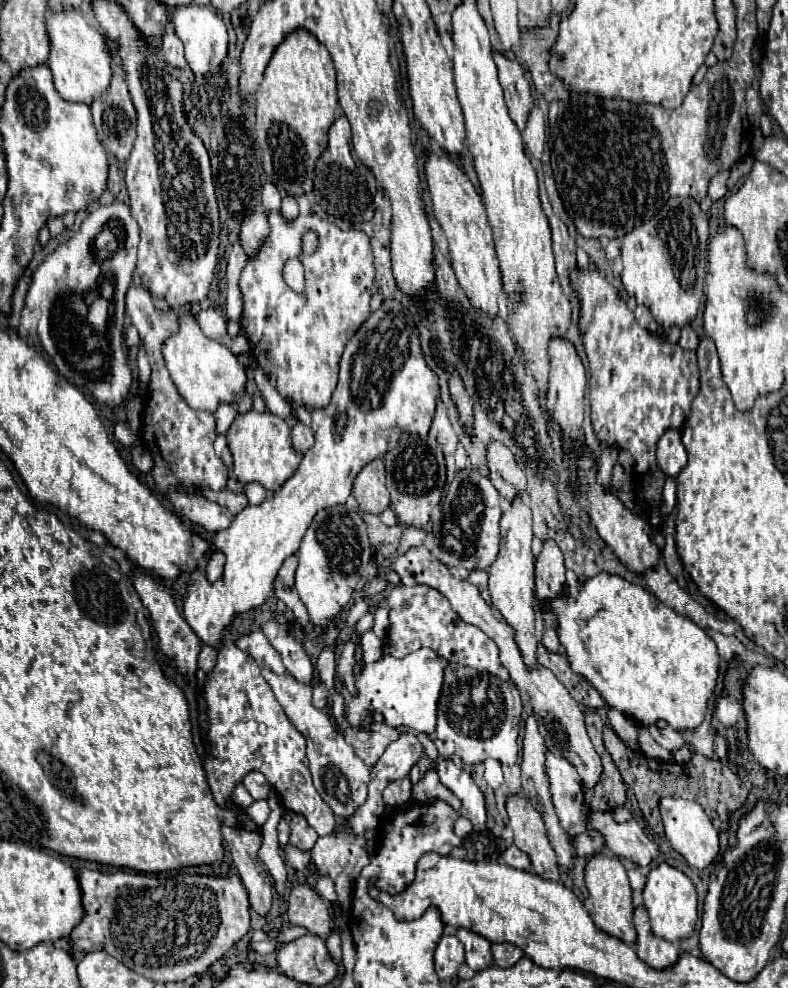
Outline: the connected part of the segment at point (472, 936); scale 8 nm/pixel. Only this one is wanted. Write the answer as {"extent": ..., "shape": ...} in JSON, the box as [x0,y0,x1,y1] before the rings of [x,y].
{"extent":[455,930,493,970],"shape":[[[457,930],[455,936],[463,942],[465,946],[465,962],[471,970],[483,970],[487,966],[493,964],[493,956],[491,956],[491,942],[485,940],[483,936],[471,932],[471,930]]]}

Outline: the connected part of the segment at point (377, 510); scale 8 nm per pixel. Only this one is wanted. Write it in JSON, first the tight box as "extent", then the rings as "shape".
{"extent":[353,460,389,514],"shape":[[[373,460],[361,468],[353,482],[353,494],[359,508],[369,514],[381,514],[389,508],[389,492],[385,486],[385,466],[383,460]]]}

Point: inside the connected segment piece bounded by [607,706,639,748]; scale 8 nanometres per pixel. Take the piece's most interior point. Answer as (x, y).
(626, 729)

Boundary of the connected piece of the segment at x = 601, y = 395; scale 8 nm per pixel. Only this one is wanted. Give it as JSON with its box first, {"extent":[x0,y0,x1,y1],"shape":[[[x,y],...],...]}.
{"extent":[569,268,699,506],"shape":[[[575,268],[569,274],[571,288],[575,290],[579,298],[579,332],[583,338],[585,354],[589,360],[589,392],[591,392],[591,424],[593,432],[599,442],[627,450],[635,458],[635,472],[645,484],[643,490],[637,492],[637,496],[651,506],[659,504],[661,500],[661,488],[665,484],[665,476],[657,468],[655,462],[655,448],[659,438],[669,430],[669,428],[681,428],[683,422],[687,420],[691,402],[695,394],[699,392],[699,368],[697,368],[697,358],[695,352],[683,350],[679,344],[669,344],[661,342],[657,336],[651,336],[645,328],[641,328],[633,312],[621,302],[617,290],[607,282],[605,274],[599,272],[597,268]]]}

